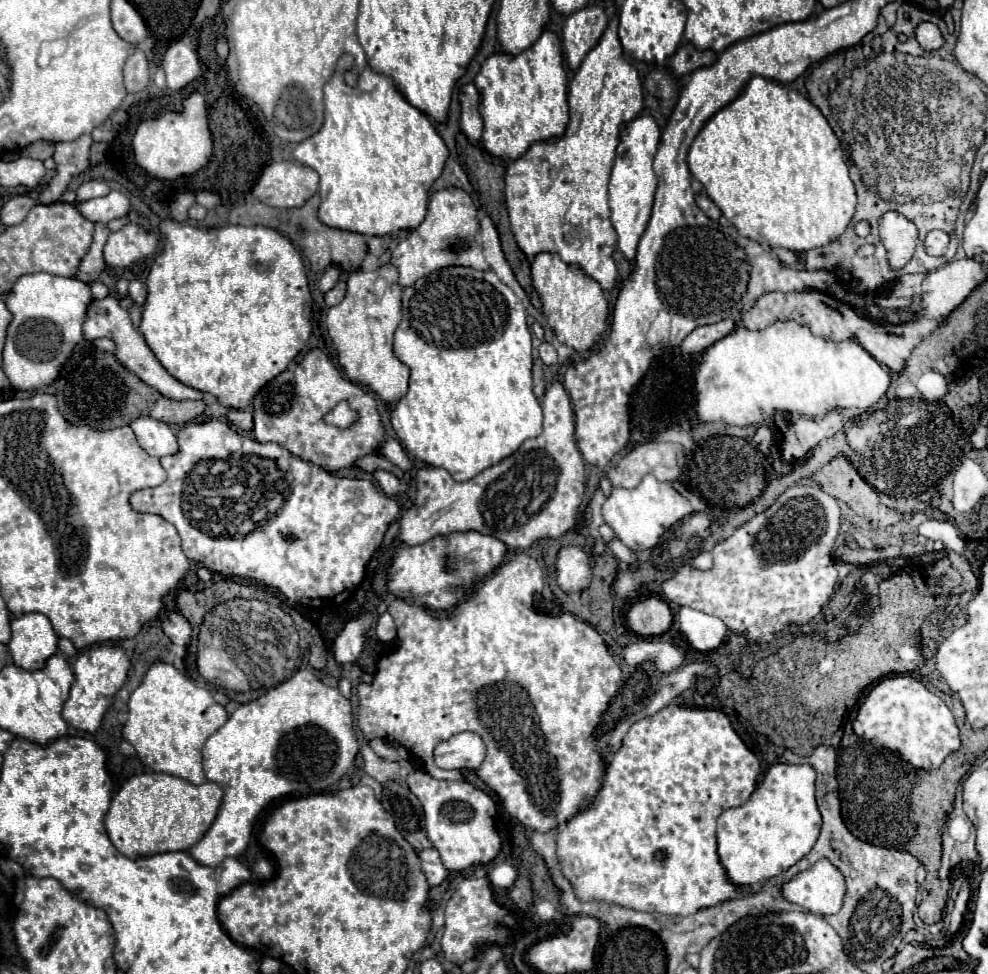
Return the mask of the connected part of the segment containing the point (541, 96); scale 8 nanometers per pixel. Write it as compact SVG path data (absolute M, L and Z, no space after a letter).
M544 30L542 36L524 52L518 56L510 54L492 54L480 68L474 86L480 92L480 114L484 123L481 142L488 154L498 158L520 158L524 152L544 140L562 138L566 124L568 124L568 104L566 104L566 92L568 92L568 78L562 68L562 52L560 52L560 40L554 32Z

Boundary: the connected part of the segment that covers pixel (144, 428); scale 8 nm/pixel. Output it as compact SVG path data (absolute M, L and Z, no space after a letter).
M136 418L130 428L134 430L138 444L150 456L162 458L178 452L178 438L168 424L154 418Z

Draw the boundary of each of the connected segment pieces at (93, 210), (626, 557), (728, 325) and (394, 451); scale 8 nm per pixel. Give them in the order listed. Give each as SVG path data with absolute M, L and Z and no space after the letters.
M112 190L104 198L94 198L78 204L78 212L90 222L110 222L116 218L128 218L130 210L130 200L116 190Z
M610 540L610 542L606 542L606 546L614 552L614 556L618 556L622 562L626 562L626 564L634 564L636 562L636 556L634 556L634 552L632 550L628 550L620 540Z
M728 318L728 320L722 320L722 322L716 322L716 324L708 324L708 326L700 326L696 330L692 330L684 342L680 344L682 352L688 354L688 356L696 356L700 352L704 352L706 348L710 348L714 342L718 342L720 338L728 336L732 330L736 328L734 320Z
M388 438L388 440L384 442L384 446L380 448L380 452L382 452L388 460L392 460L394 464L398 464L404 472L410 472L410 470L412 470L412 464L410 464L410 460L408 460L406 451L402 450L402 446L400 446L394 438Z

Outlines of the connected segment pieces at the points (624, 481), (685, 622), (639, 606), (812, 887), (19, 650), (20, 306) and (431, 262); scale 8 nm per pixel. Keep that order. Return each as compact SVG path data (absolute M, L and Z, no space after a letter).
M650 442L636 446L608 470L610 484L612 488L636 488L648 474L656 476L658 480L678 480L678 454L686 456L688 452L690 450L686 450L682 444L672 442Z
M682 606L678 612L678 622L682 634L688 638L690 646L698 652L710 652L718 648L726 636L726 626L720 618L708 616L700 610Z
M648 596L640 602L634 602L626 612L628 626L640 636L658 636L670 629L672 620L668 604L658 596Z
M820 860L814 868L800 872L782 886L782 896L786 900L820 916L836 914L842 908L844 894L844 876L828 860Z
M24 614L12 620L10 656L18 668L40 670L46 660L58 652L58 636L42 614Z
M26 274L16 280L6 296L6 308L12 312L4 346L2 370L10 378L16 390L36 390L50 386L70 356L74 344L82 340L82 324L86 308L92 302L90 286L84 282L72 282L74 278L62 278L52 274Z
M444 188L432 194L428 204L428 214L424 222L408 234L404 242L398 242L398 246L392 252L390 264L398 268L400 278L398 284L402 288L412 286L418 278L424 278L440 268L448 266L466 266L476 270L488 270L488 264L482 254L482 246L476 240L476 234L480 230L480 222L476 216L476 206L472 198L460 190L460 188Z

